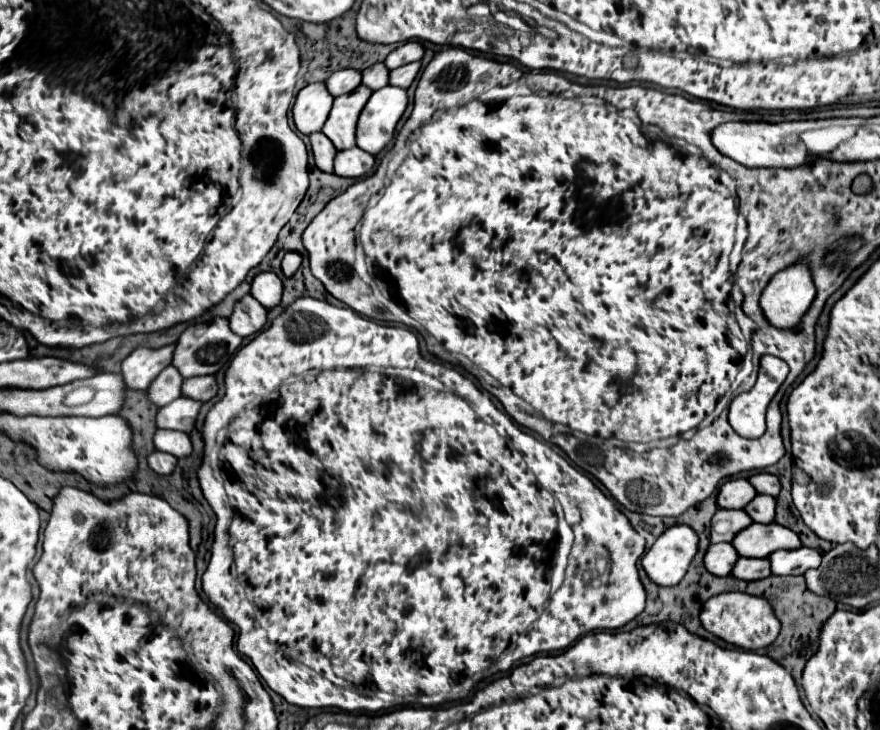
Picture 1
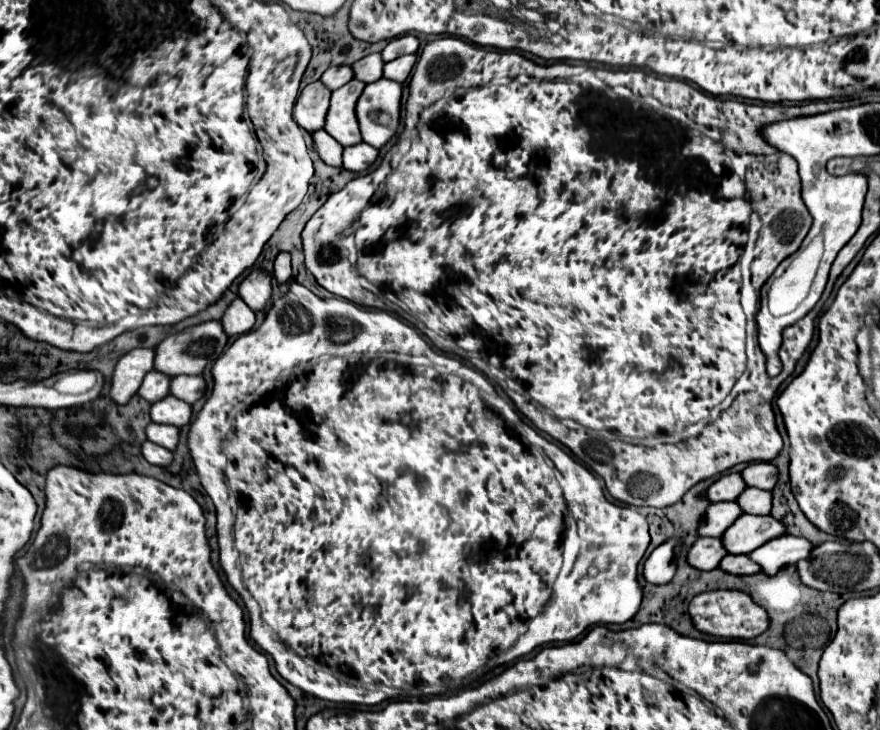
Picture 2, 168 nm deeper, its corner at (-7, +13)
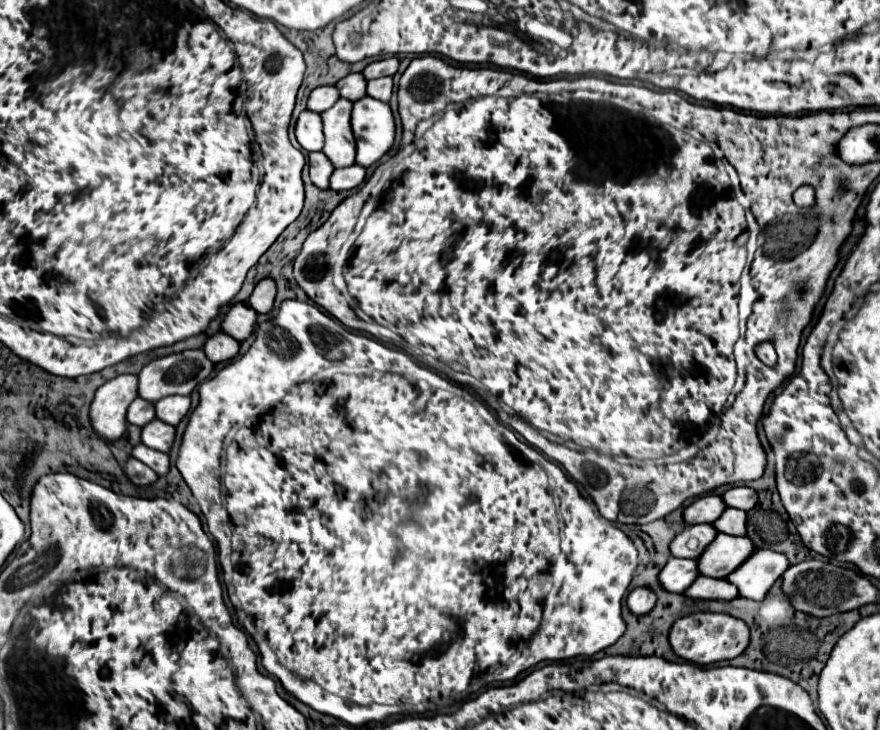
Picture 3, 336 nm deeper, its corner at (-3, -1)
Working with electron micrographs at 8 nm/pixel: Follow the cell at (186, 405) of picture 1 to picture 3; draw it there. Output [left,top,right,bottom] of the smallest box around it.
[142,419,176,453]

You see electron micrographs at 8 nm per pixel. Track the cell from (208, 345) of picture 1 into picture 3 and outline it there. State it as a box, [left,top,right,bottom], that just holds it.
[138,349,214,403]

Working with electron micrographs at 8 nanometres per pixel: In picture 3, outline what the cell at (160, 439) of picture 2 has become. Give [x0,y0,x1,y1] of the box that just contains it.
[132,443,168,475]

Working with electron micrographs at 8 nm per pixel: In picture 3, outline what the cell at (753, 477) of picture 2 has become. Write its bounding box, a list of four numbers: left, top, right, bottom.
[722,487,758,511]

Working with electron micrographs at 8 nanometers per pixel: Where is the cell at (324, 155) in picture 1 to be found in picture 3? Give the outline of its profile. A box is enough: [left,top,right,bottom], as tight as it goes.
[308,153,334,189]

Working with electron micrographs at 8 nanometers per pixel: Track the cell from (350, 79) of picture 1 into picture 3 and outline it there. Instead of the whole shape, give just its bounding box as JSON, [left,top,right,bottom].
[306,87,340,113]

